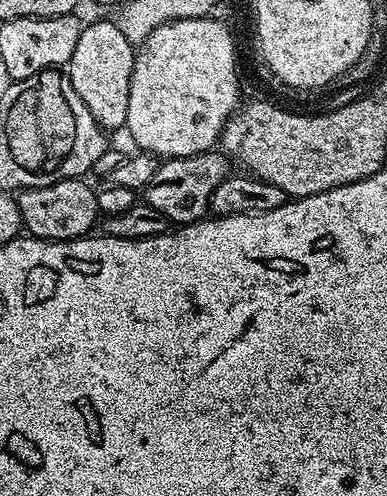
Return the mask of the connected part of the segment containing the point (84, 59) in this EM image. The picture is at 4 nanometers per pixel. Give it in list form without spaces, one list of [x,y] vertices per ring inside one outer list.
[[[100,19],[89,27],[88,24],[81,26],[78,45],[74,45],[74,53],[66,64],[66,74],[74,85],[74,93],[78,93],[82,101],[86,101],[86,109],[94,113],[94,121],[98,121],[98,125],[103,127],[105,132],[113,133],[112,131],[118,130],[119,127],[121,130],[126,124],[126,113],[130,109],[130,77],[134,73],[135,60],[133,43],[125,37],[122,29],[118,29],[115,21],[108,20],[107,23],[106,20]]]

